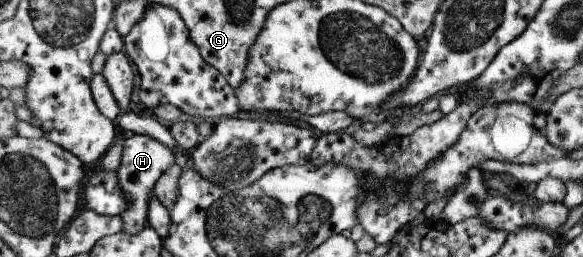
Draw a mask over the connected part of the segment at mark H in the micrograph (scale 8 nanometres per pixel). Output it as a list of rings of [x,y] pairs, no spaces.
[[[139,134],[124,135],[121,161],[115,172],[119,189],[121,189],[123,197],[127,199],[127,211],[118,216],[123,221],[122,233],[127,233],[127,235],[139,234],[139,231],[146,225],[147,201],[149,201],[147,197],[152,195],[151,187],[161,177],[161,173],[175,162],[174,154],[167,147],[163,147],[163,143],[159,143],[151,137],[143,137]]]

